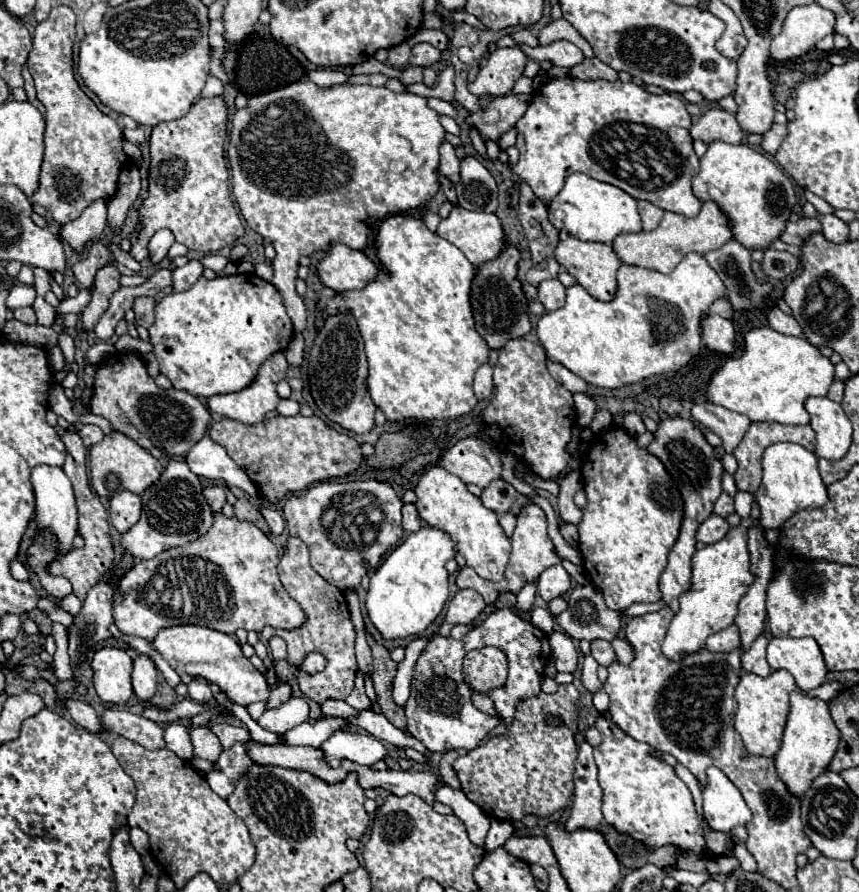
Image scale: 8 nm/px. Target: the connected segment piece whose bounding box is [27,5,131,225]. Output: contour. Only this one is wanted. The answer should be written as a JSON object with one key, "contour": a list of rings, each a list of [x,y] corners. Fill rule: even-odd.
{"contour":[[[65,5],[51,9],[49,19],[35,27],[33,49],[27,59],[29,71],[35,79],[37,99],[47,109],[45,157],[39,173],[39,189],[31,195],[31,203],[45,207],[59,225],[77,219],[83,209],[97,199],[111,199],[117,191],[119,173],[127,163],[131,163],[123,151],[123,133],[117,121],[101,113],[75,79],[75,23],[73,9]]]}

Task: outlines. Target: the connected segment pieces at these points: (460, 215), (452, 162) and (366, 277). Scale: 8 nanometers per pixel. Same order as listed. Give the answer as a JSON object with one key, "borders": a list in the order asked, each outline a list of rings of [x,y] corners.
{"borders":[[[[453,207],[447,219],[441,219],[437,235],[441,235],[443,239],[447,239],[449,243],[453,243],[455,247],[459,247],[465,257],[473,263],[473,265],[483,265],[487,261],[493,261],[499,257],[499,253],[505,247],[505,231],[501,227],[501,221],[495,213],[475,213],[475,211],[467,211],[463,207]]],[[[447,141],[441,145],[439,173],[445,175],[453,185],[459,183],[459,159],[455,155],[455,147],[451,143],[447,143]]],[[[331,245],[327,257],[317,267],[319,279],[333,291],[363,289],[379,275],[379,267],[363,251],[355,251],[347,245]]]]}

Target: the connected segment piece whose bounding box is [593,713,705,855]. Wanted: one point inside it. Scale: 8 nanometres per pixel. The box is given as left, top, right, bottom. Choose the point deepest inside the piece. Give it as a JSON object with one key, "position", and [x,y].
{"position":[642,796]}

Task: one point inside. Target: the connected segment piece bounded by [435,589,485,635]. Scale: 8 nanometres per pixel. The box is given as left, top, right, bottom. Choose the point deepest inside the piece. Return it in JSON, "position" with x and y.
{"position":[467,604]}

